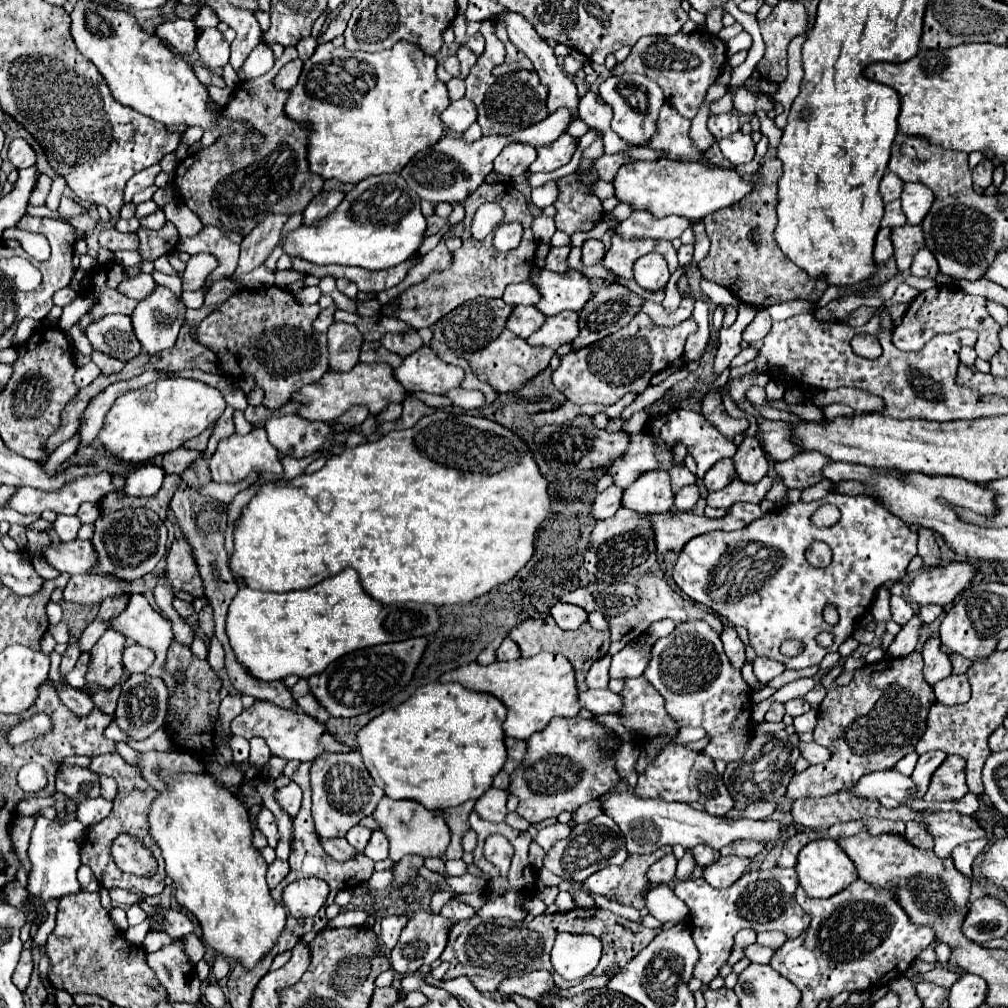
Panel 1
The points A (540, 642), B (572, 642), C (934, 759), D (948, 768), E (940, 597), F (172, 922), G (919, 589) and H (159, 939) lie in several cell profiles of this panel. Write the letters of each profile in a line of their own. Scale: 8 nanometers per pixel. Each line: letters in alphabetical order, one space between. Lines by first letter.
A B
C
D
E G
F
H

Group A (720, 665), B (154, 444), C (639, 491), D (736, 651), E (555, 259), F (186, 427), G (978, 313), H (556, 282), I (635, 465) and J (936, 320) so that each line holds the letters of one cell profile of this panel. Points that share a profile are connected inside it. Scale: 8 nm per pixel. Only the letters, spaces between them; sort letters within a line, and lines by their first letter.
A
B F
C
D
E
G J
H
I

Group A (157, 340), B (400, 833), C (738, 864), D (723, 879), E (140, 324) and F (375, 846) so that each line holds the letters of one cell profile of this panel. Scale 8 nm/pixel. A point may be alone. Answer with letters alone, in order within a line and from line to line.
A E
B
C D
F

